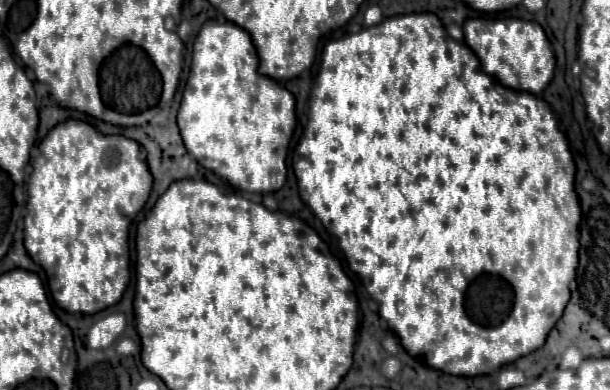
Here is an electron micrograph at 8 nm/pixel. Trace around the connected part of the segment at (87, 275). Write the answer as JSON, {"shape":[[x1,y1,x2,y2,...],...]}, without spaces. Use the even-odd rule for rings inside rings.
{"shape":[[69,119,69,121,55,125,47,133,47,137,39,143,39,157,33,163,33,173,31,173,31,181,29,181,29,195,31,197,27,199,27,215,25,215,25,249,29,251,33,261,37,261,45,269,53,301,69,313,103,311,121,299,121,295,129,283,129,243,127,243,129,223,135,219,137,211,141,211,145,207,149,193,151,193,151,187,153,187,153,175,147,167,147,161,143,161,139,155,141,155,141,145,137,141,127,139,123,135,103,135,91,123,75,121,75,119]]}

